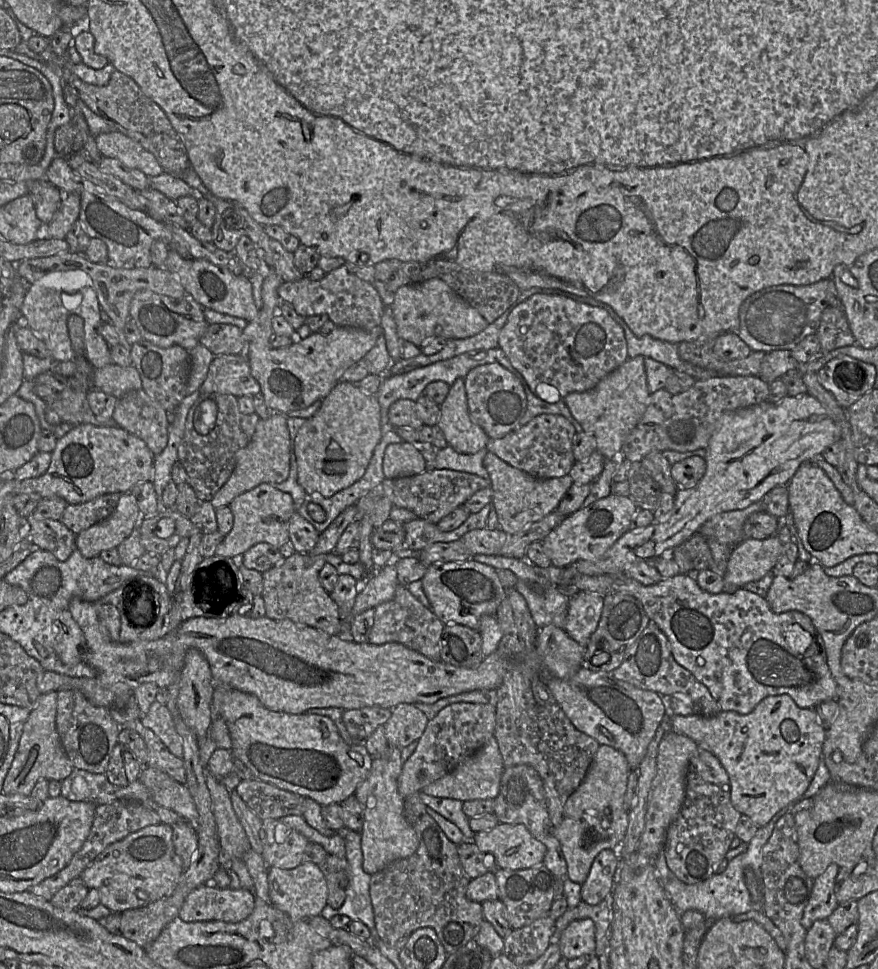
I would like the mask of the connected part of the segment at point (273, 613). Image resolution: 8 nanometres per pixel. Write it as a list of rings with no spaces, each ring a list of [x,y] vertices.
[[[285,549],[285,559],[262,573],[265,603],[265,616],[271,619],[290,619],[330,635],[341,634],[342,619],[338,606],[319,581],[319,571],[326,563],[325,554],[297,553],[294,549]]]

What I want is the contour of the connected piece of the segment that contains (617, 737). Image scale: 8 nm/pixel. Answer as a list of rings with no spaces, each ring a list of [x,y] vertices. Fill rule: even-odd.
[[[542,667],[543,677],[557,703],[571,723],[600,745],[610,745],[621,751],[631,770],[637,770],[647,748],[666,718],[661,695],[616,679],[611,672],[592,671],[582,667],[569,679],[549,676]]]

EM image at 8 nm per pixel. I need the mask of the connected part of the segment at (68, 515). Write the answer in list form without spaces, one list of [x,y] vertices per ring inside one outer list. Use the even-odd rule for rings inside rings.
[[[109,493],[85,503],[67,505],[59,521],[78,534],[107,518],[116,508],[122,494]]]

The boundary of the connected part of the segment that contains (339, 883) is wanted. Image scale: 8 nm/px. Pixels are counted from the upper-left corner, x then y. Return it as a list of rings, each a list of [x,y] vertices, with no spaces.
[[[328,854],[318,864],[328,889],[327,903],[334,909],[339,909],[346,897],[346,889],[350,882],[350,867],[346,857]]]

